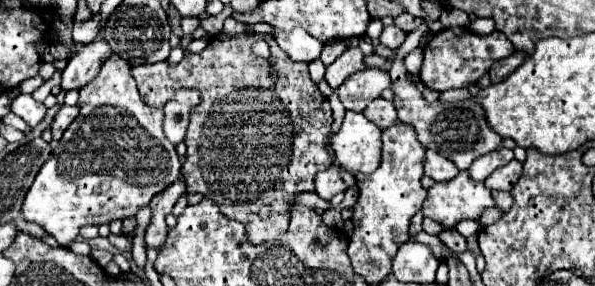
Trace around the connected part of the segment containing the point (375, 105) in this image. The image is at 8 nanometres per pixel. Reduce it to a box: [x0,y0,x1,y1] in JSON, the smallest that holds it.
[365,97,397,129]

